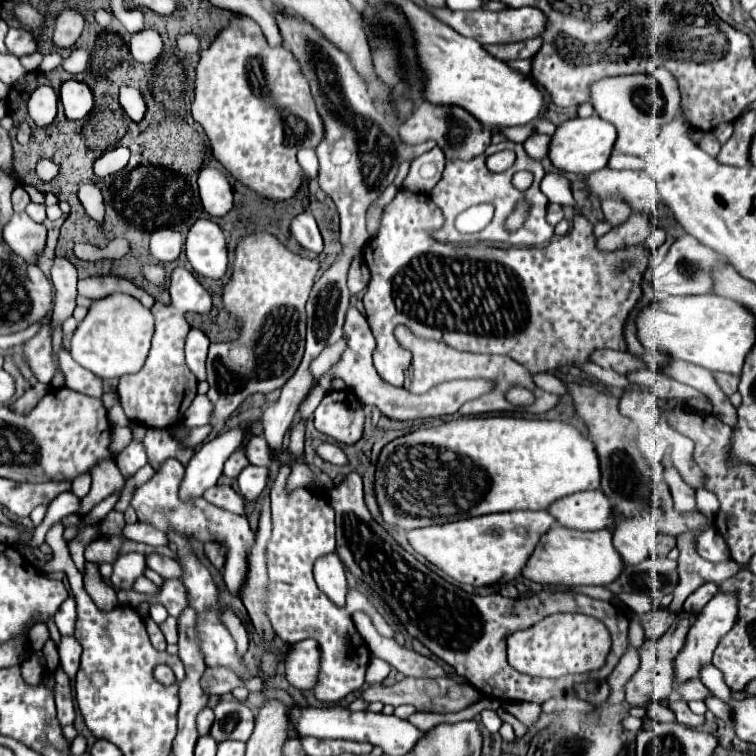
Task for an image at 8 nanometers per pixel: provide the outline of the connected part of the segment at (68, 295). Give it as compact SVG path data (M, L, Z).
M55 258L51 266L51 280L55 286L55 308L51 316L51 334L75 310L77 298L77 268L67 258Z

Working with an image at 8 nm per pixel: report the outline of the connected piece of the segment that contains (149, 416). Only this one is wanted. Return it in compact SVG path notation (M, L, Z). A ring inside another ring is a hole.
M185 268L173 270L171 282L169 282L169 294L171 294L169 306L155 302L151 308L151 314L155 316L155 336L153 336L151 352L149 352L145 366L137 374L123 376L117 386L119 402L127 418L147 428L169 428L169 426L183 422L183 414L197 394L197 378L187 368L185 354L183 354L185 336L189 332L185 314L187 312L197 312L197 314L211 312L211 294ZM195 290L199 290L197 296L195 296Z

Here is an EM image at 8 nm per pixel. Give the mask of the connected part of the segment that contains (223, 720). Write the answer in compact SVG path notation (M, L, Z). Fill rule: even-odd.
M221 700L215 706L215 722L209 736L215 742L241 740L247 742L253 732L253 710L239 700Z

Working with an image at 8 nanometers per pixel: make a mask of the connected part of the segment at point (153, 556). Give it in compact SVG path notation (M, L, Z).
M151 552L145 556L145 562L151 570L155 570L163 578L179 578L179 566L175 566L173 558L161 556L157 552Z

